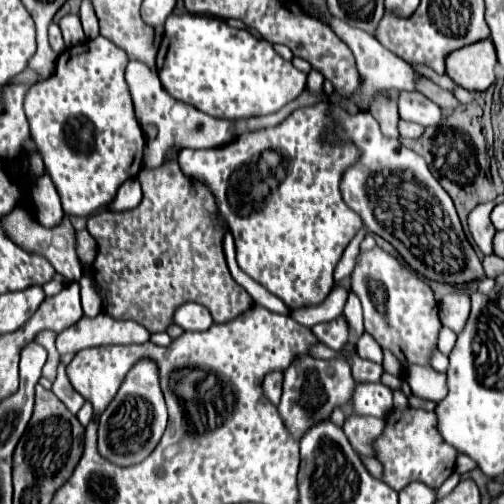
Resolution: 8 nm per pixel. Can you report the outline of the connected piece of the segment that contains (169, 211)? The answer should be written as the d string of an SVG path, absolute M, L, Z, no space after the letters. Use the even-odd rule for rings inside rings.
M169 162L169 164L159 166L159 168L143 168L137 178L139 178L141 188L143 188L143 200L141 200L141 204L139 204L137 208L125 210L125 212L101 210L101 212L93 214L93 216L87 220L87 230L89 230L89 234L97 240L97 258L95 258L95 262L93 262L93 278L95 278L97 284L101 286L103 312L105 312L105 314L111 314L113 318L121 318L121 320L135 320L135 322L143 324L149 332L167 332L167 328L173 324L173 314L175 314L175 310L177 310L179 306L187 304L187 302L197 302L197 304L203 304L205 308L209 308L209 312L213 314L213 320L215 320L217 324L231 322L231 320L235 320L237 316L241 316L243 312L247 312L247 310L253 306L253 300L249 298L247 290L241 288L241 286L233 280L233 276L231 276L231 272L229 272L229 268L227 268L227 264L225 264L225 254L223 254L221 242L223 242L223 234L225 234L227 228L225 228L223 218L217 214L217 204L215 204L213 194L211 194L203 184L197 184L197 182L189 180L189 178L181 172L181 168L179 168L177 162Z

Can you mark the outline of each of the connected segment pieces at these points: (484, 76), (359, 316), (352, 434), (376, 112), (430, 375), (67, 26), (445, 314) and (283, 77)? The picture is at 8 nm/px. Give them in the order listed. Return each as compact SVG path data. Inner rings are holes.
M489 38L465 46L461 50L455 50L445 60L447 74L461 88L473 92L487 90L495 82L495 64L497 64L497 54Z
M349 292L349 298L347 298L347 304L345 304L345 318L349 322L349 328L353 332L355 338L359 338L365 330L363 330L363 312L361 312L361 302L357 298L357 294Z
M347 416L343 424L345 436L349 438L353 450L359 456L375 458L373 442L383 434L385 420L381 418L365 418L365 416Z
M377 100L369 112L375 116L375 120L381 126L381 132L387 138L399 138L399 130L397 130L399 114L397 114L397 102L395 100Z
M409 366L406 381L413 394L423 400L441 402L447 394L447 376L433 370L431 366Z
M69 14L65 18L61 18L59 22L61 26L61 32L63 32L63 38L65 38L65 44L71 48L71 46L77 46L77 44L83 44L87 38L83 34L83 28L81 28L81 20L79 16L75 14Z
M465 292L447 294L439 304L439 318L441 324L451 328L455 334L459 334L465 328L465 322L469 320L471 310L471 298Z
M171 14L165 22L165 34L159 46L159 54L157 54L157 70L159 70L159 80L163 84L163 88L177 100L195 106L197 110L215 116L215 118L225 118L225 120L241 120L241 118L255 118L255 116L267 116L273 112L279 112L285 104L293 102L293 98L297 98L297 94L301 94L301 90L305 90L305 80L307 74L303 74L301 70L297 70L291 62L283 60L275 50L273 44L263 40L263 38L255 38L253 34L249 34L247 30L237 30L231 28L227 22L223 22L221 18L213 18L213 16L201 16L201 14Z

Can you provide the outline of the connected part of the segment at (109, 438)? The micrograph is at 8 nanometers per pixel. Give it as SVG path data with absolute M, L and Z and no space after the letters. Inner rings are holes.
M141 358L125 376L117 396L99 416L99 454L117 466L145 460L159 444L167 426L167 406L159 386L159 370L151 358Z

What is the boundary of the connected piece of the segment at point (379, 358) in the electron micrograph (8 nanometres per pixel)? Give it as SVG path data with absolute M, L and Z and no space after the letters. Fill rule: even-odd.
M363 334L359 340L357 340L357 356L365 358L365 360L371 360L371 362L377 362L381 364L383 362L383 352L381 352L381 346L375 342L375 338L371 334Z

